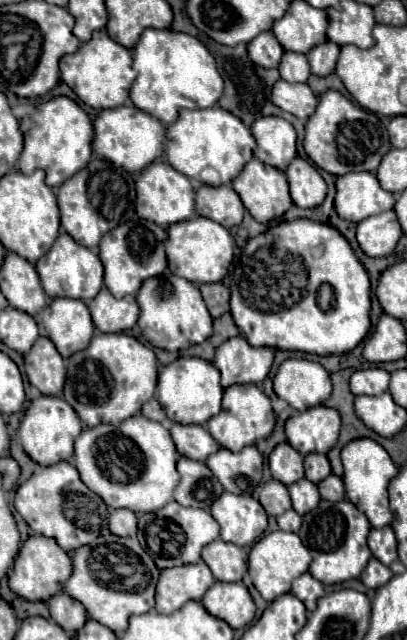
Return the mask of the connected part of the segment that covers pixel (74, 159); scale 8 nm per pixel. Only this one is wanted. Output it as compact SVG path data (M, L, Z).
M54 97L46 103L36 105L36 111L20 121L24 133L24 151L18 159L18 169L22 173L32 173L34 169L46 171L46 183L58 187L62 181L84 169L92 155L94 129L88 113L70 97Z

